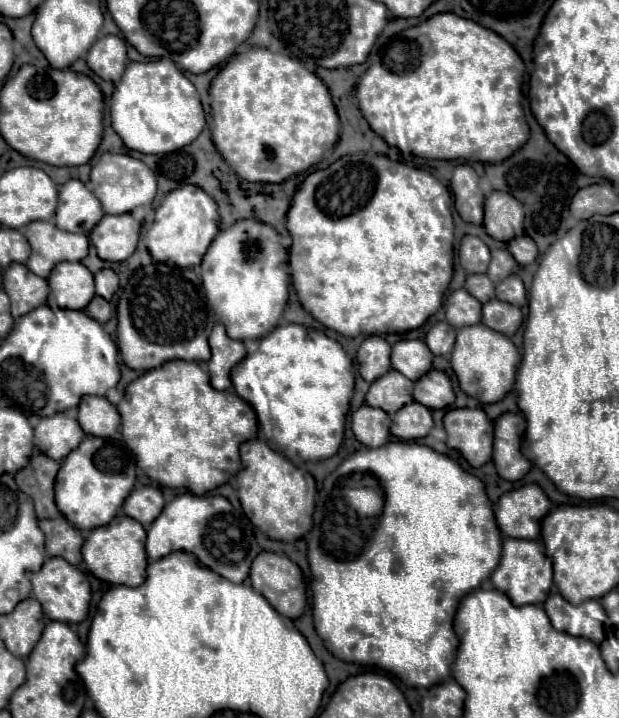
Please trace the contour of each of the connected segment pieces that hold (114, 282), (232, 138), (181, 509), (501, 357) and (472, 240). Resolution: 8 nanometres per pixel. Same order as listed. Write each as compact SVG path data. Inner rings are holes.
M101 269L99 273L95 273L95 287L97 287L97 295L109 301L115 289L119 287L119 277L115 275L113 269Z
M254 47L233 55L217 73L209 89L211 95L211 137L223 159L245 181L283 183L293 175L307 171L329 153L339 139L339 117L327 85L301 61L285 53Z
M185 493L173 499L169 505L165 505L161 515L151 523L145 547L147 557L151 561L157 561L177 551L193 553L211 571L219 573L221 577L233 583L243 583L245 577L249 575L253 557L259 553L255 543L257 541L253 541L253 525L245 515L237 513L225 497L219 495L197 497Z
M483 323L461 327L457 331L455 349L451 355L451 367L461 383L461 389L479 403L497 403L511 391L519 361L521 361L521 353L513 345L513 341L507 335L501 335L485 327Z
M463 237L459 247L459 263L467 273L485 273L489 267L489 249L479 237Z

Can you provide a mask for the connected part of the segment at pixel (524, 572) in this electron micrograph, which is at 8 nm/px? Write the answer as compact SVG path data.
M507 537L503 541L501 563L493 571L491 581L493 581L497 591L505 593L511 599L513 605L527 605L527 603L541 605L547 599L547 595L551 591L551 583L553 583L553 567L551 567L551 561L545 555L543 543Z

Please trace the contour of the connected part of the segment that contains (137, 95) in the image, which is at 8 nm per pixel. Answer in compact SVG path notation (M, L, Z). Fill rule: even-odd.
M164 57L127 65L111 99L111 121L129 149L165 155L197 139L205 127L205 111L195 85L171 59Z

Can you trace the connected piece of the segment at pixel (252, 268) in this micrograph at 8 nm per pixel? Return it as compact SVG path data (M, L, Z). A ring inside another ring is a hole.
M245 219L215 235L213 243L203 255L201 279L207 301L223 321L227 335L241 341L259 339L277 327L285 309L289 285L289 253L281 245L275 227L255 219ZM247 239L255 239L259 243L253 259L249 259L243 251L243 241Z

